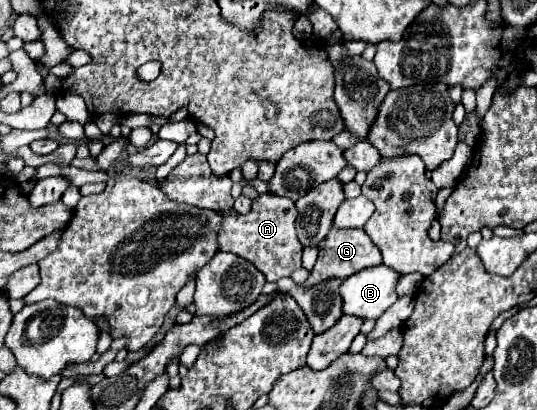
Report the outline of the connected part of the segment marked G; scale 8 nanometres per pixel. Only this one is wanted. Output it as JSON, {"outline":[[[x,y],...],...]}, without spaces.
{"outline":[[[332,228],[328,238],[322,242],[322,250],[318,254],[318,262],[316,262],[314,270],[310,272],[308,280],[302,286],[312,288],[312,286],[318,286],[320,282],[326,282],[326,280],[332,280],[332,278],[344,280],[344,278],[356,274],[358,270],[378,266],[380,262],[382,262],[380,250],[368,238],[364,228]]]}

